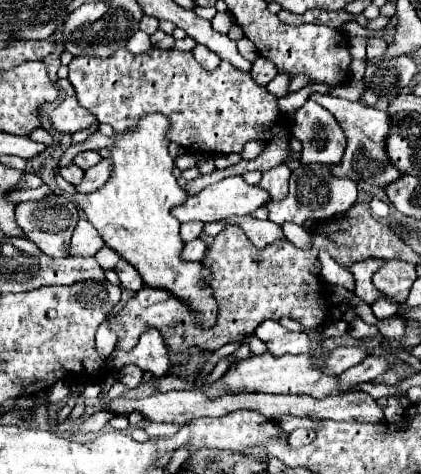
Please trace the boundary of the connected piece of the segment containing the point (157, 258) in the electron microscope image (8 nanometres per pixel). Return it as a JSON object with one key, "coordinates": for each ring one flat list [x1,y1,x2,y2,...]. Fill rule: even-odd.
{"coordinates":[[147,113,139,119,135,129,115,133,113,145,109,145,111,175,103,187,83,197,73,197,73,203,83,209,87,221,99,231,105,243,129,261,145,285,161,287,183,299,197,309,197,319,203,327,211,327,217,317,217,303,211,289,203,285,207,269,199,261,181,261,179,253,183,241,179,237,179,221,171,215,175,205,181,205,187,193,173,177,175,161,169,155,167,133,171,121,159,113]]}

